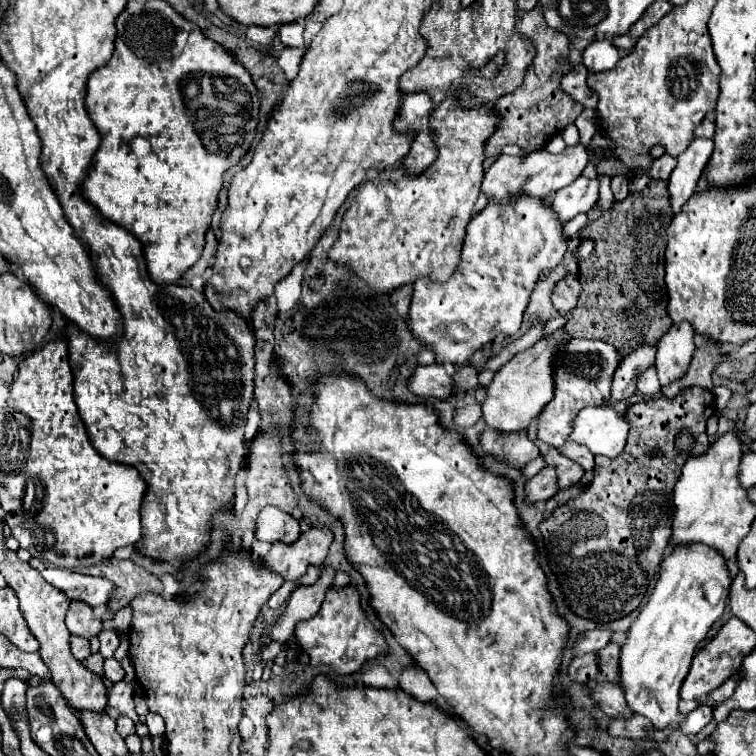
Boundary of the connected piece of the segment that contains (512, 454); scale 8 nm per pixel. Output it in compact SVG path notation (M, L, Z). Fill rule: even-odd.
M487 428L481 434L481 446L487 454L493 454L501 460L515 462L519 466L525 466L527 462L539 456L539 448L529 440L527 430L499 432L499 430Z

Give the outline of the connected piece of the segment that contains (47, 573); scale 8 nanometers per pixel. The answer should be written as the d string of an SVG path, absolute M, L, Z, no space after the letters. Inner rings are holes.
M45 568L41 576L57 590L61 590L71 600L83 600L91 608L105 606L109 594L113 592L113 584L103 578L85 576L79 572L71 572L65 568Z

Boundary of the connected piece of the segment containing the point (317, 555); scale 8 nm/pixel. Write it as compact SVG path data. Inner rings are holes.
M309 528L289 546L275 542L265 554L263 564L269 572L283 576L283 580L297 582L309 566L321 566L325 562L331 540L333 534L329 534L329 530Z

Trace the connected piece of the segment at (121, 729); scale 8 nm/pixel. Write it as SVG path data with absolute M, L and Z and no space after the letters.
M119 716L119 718L117 718L117 732L119 732L123 738L127 738L129 734L135 732L135 722L133 722L131 718Z

